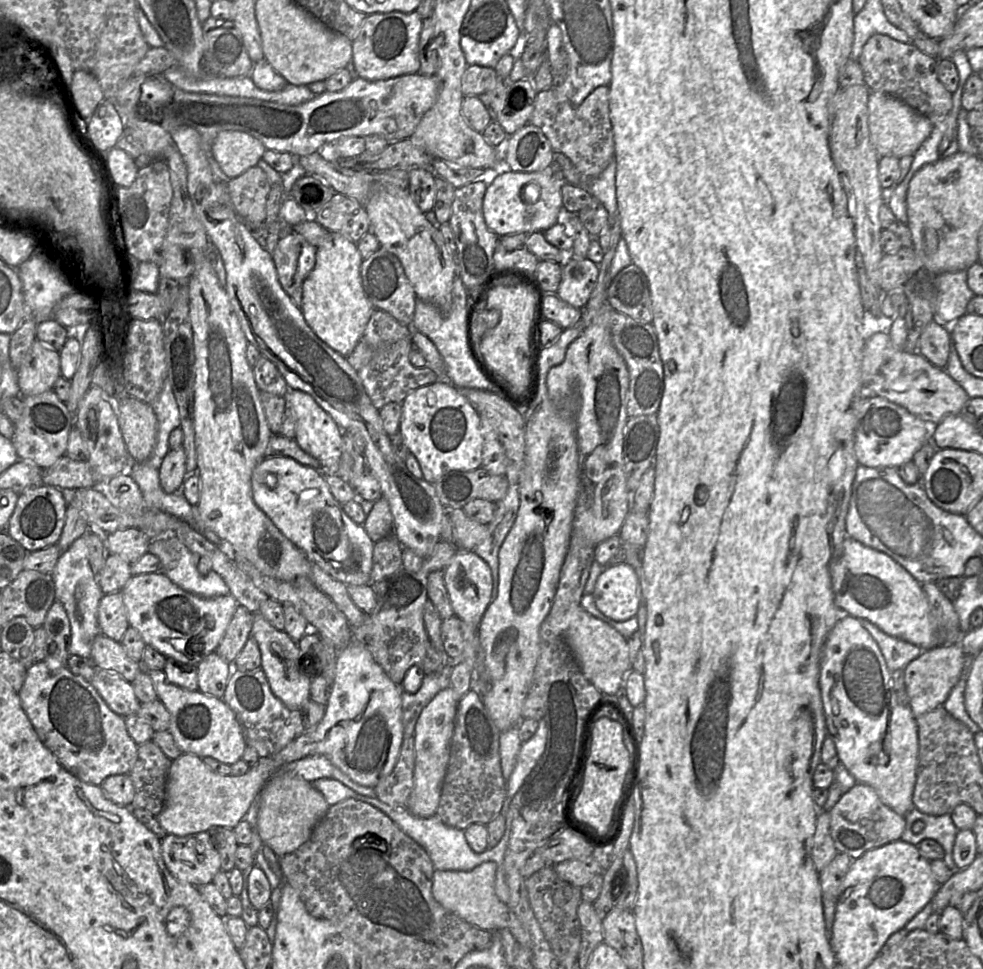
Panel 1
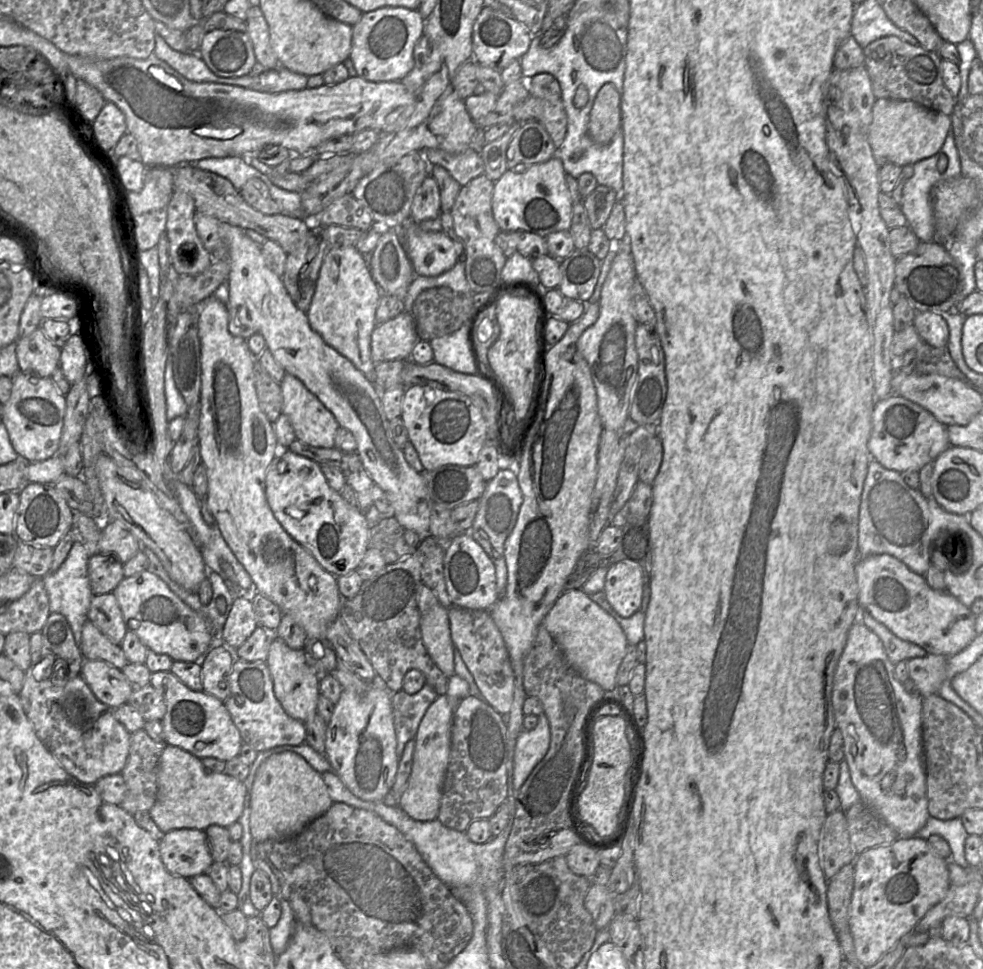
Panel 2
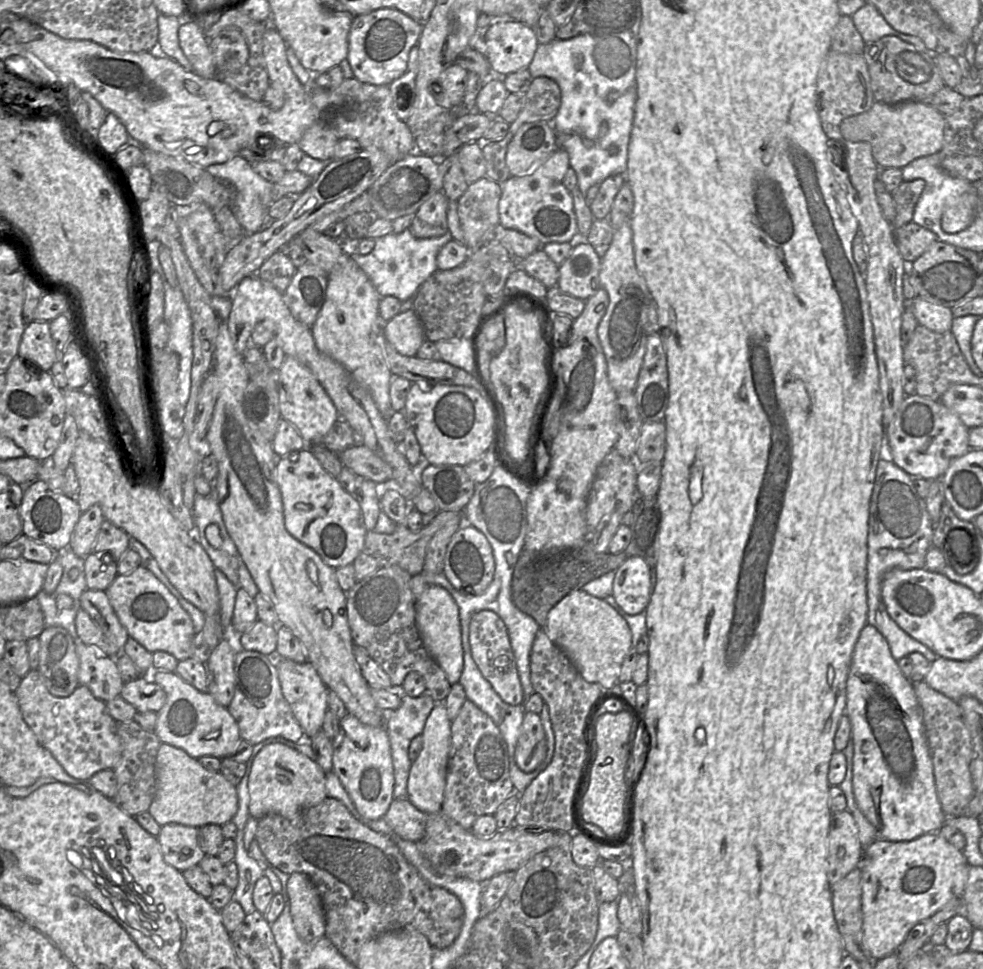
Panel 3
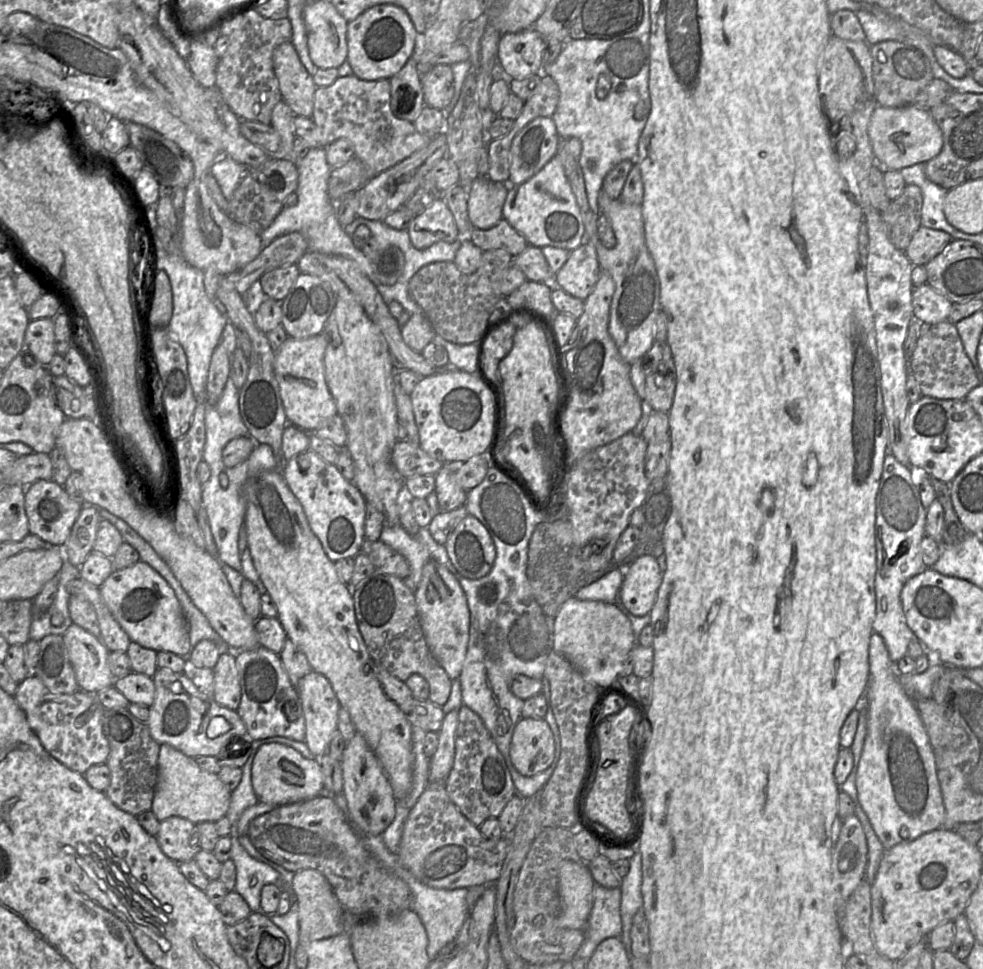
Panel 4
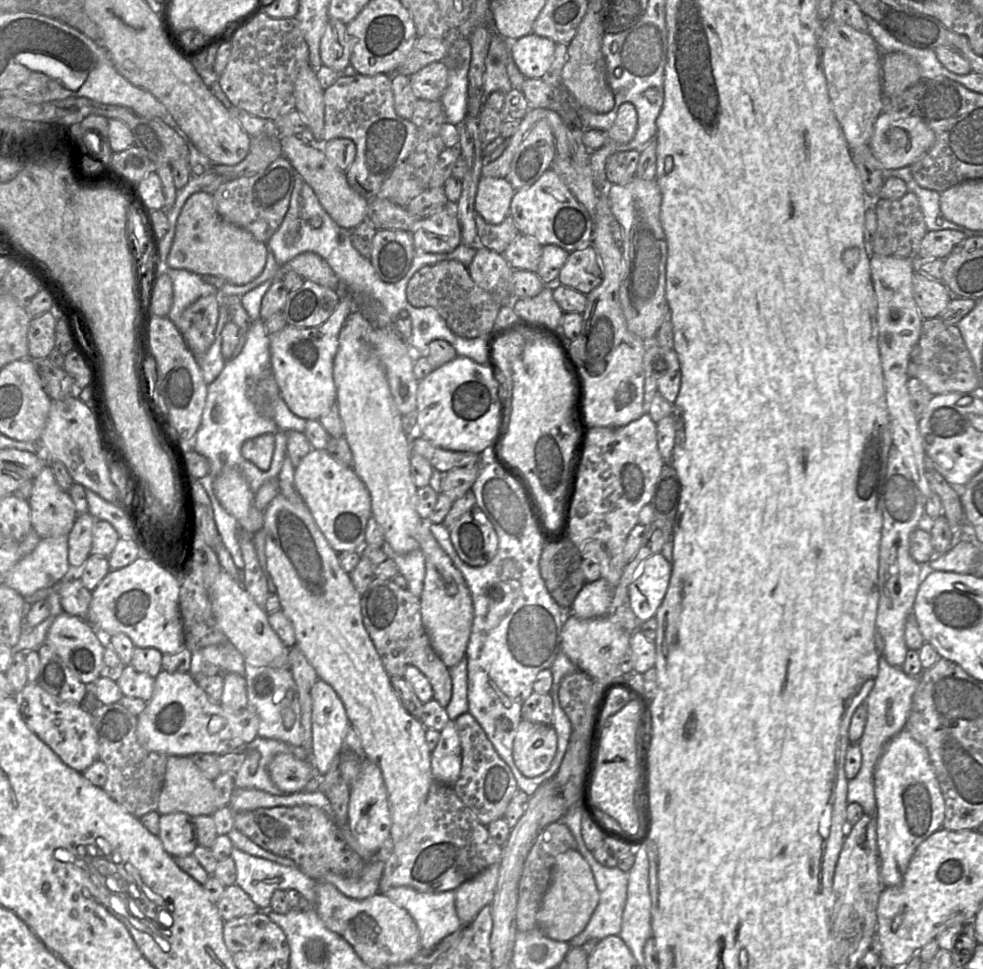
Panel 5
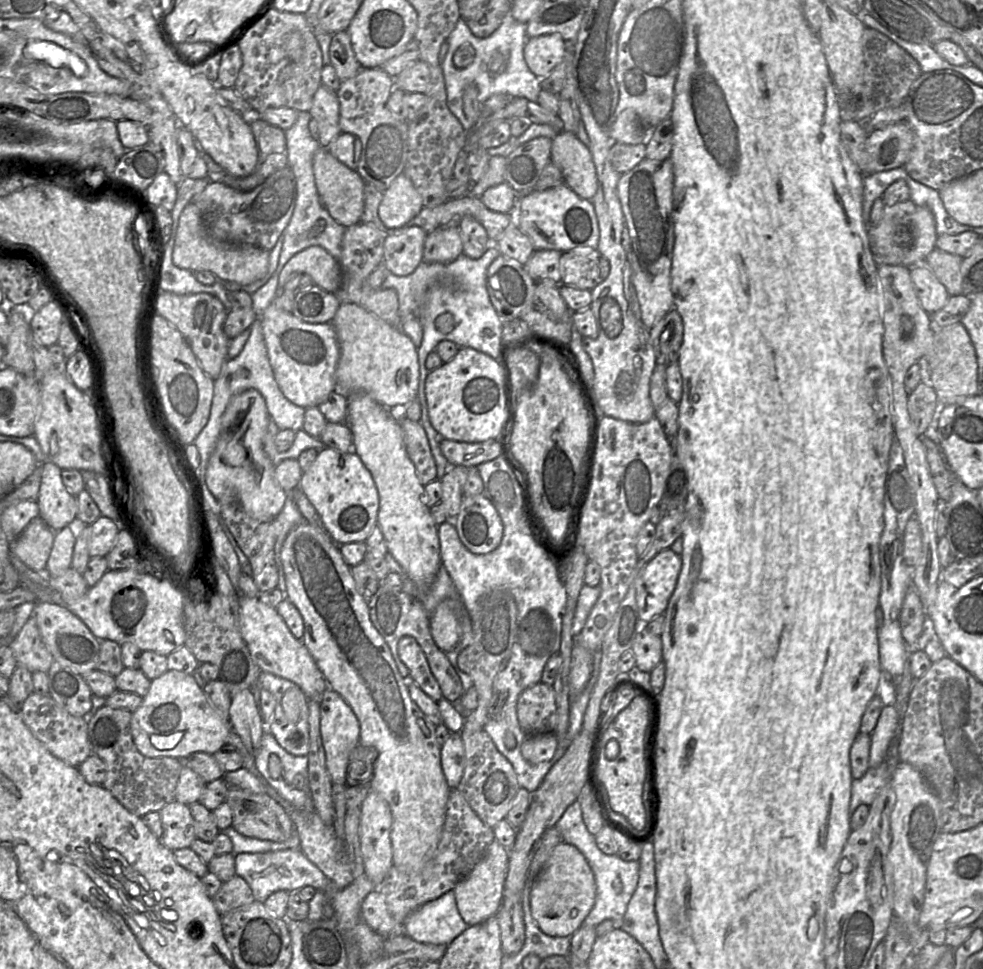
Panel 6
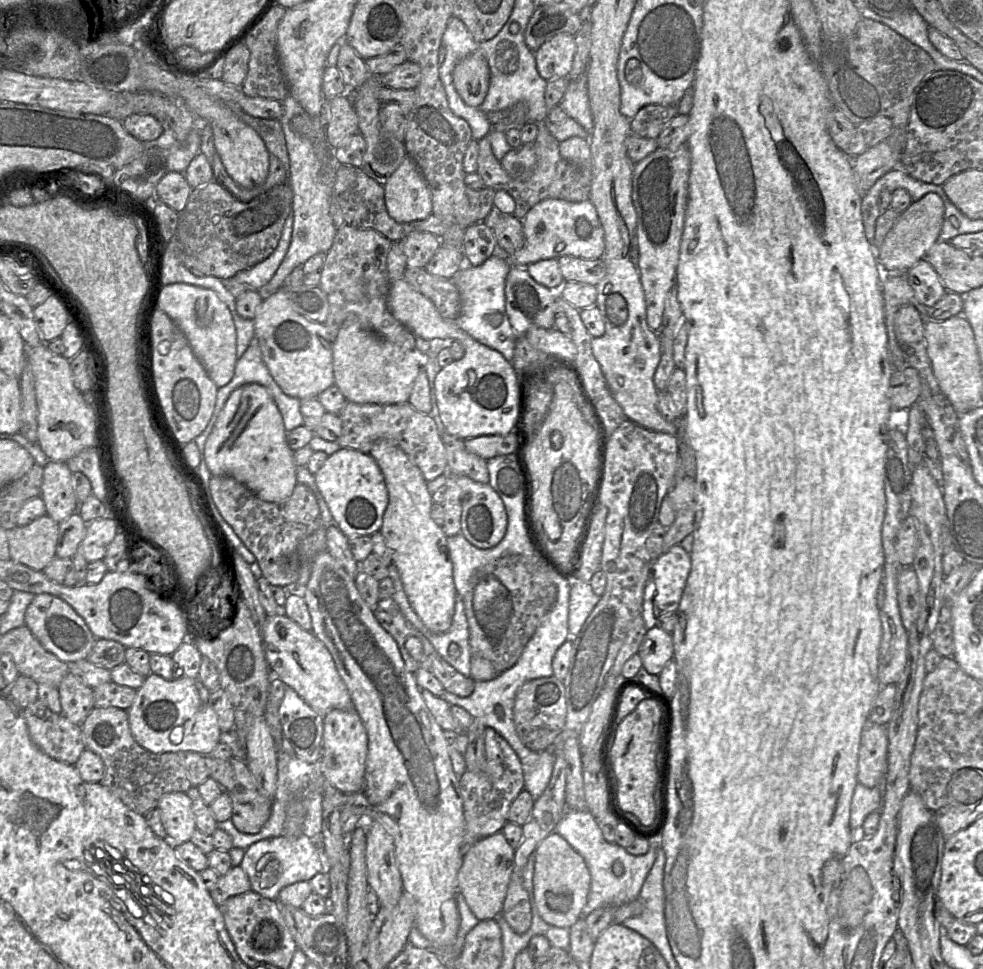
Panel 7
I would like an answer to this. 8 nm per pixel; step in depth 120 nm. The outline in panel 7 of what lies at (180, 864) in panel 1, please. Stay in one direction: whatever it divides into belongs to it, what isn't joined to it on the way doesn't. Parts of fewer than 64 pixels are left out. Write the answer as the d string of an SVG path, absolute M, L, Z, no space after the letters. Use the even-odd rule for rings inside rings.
M175 792L161 797L158 809L169 841L182 844L191 839L196 829L192 803L186 793Z

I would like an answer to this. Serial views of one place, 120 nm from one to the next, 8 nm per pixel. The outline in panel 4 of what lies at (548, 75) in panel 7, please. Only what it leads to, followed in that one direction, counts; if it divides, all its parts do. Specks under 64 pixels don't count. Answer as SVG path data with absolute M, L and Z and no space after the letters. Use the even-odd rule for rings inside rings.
M533 28L503 33L498 43L497 60L513 78L523 79L542 73L544 42Z

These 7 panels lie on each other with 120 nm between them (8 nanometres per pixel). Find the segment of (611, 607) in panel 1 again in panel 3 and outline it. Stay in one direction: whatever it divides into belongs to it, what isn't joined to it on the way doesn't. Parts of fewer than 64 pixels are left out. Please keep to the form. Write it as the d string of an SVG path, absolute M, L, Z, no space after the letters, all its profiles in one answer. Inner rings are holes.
M641 557L628 558L616 571L612 596L624 612L637 615L647 609L651 597L651 569Z

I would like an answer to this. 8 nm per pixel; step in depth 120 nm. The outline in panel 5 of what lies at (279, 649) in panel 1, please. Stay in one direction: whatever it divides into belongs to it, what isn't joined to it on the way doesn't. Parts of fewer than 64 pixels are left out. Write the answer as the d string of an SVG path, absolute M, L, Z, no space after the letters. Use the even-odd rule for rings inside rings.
M318 679L311 689L312 743L310 762L317 775L323 776L341 750L350 721L344 705L325 681Z

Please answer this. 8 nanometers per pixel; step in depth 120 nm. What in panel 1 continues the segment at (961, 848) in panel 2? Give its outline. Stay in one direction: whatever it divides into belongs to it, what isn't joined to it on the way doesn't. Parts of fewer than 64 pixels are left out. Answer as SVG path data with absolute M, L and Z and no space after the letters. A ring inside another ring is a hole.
M914 807L904 818L906 826L900 840L913 845L918 845L924 839L936 840L945 851L943 861L947 867L953 872L959 870L952 856L956 834L959 830L950 814L929 815Z

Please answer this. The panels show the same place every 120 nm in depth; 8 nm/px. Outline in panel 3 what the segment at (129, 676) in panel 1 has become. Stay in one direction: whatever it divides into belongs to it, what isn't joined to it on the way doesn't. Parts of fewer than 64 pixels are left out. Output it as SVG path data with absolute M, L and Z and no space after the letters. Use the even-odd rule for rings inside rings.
M79 609L75 617L76 637L86 645L96 647L109 657L117 657L119 650L103 634L100 627L93 621L84 609Z

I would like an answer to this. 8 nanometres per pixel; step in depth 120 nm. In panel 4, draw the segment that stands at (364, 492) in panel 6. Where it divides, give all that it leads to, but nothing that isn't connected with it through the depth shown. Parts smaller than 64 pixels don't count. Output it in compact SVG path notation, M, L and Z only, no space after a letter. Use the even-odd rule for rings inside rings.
M310 449L287 460L281 473L331 561L355 557L361 552L366 500L353 482L346 480L334 464L326 462Z

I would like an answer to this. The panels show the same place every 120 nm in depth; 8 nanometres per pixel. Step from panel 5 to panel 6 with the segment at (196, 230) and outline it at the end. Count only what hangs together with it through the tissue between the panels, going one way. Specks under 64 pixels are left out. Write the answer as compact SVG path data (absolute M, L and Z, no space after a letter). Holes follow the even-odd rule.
M189 202L179 218L172 261L181 269L192 272L210 271L222 281L248 285L266 275L269 266L269 251L248 244L217 242L205 229L198 207L193 202Z

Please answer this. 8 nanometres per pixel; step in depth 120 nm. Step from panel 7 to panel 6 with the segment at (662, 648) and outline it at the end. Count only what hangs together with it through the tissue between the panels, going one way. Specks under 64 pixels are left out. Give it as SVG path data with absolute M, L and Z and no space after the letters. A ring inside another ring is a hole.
M646 629L636 635L630 651L635 656L635 666L644 672L651 672L663 660L661 637Z

